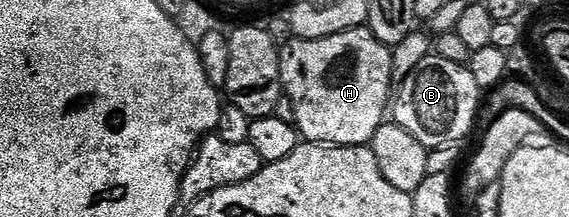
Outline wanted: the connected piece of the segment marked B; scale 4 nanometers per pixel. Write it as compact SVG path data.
M431 53L396 88L391 119L428 149L460 144L461 139L468 137L469 130L474 130L482 98L483 89L475 85L468 66L443 61L443 57Z

